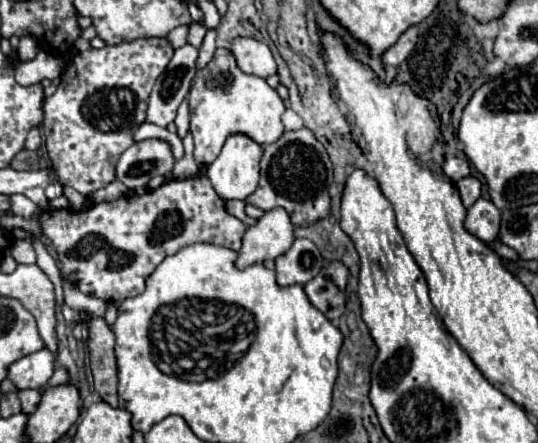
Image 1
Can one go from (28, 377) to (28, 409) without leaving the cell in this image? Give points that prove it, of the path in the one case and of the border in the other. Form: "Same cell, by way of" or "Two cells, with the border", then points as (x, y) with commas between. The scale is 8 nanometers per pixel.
Two cells, with the border (18, 391), (35, 389), (42, 390)

